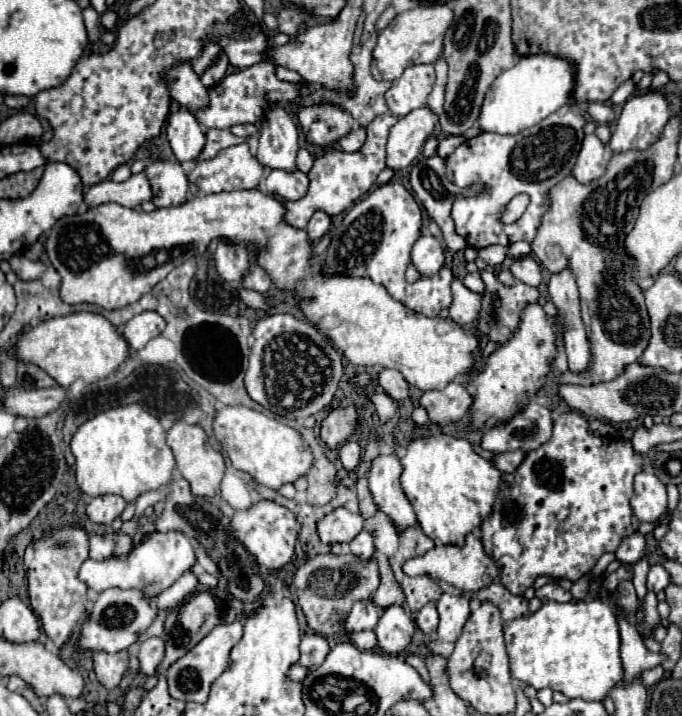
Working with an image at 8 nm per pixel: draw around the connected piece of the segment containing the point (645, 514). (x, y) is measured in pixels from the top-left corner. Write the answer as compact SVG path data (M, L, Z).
M640 472L634 476L634 496L630 504L640 522L654 522L666 512L666 486L652 472Z

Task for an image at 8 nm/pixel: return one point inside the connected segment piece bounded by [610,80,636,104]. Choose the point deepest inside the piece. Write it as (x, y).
(625, 90)

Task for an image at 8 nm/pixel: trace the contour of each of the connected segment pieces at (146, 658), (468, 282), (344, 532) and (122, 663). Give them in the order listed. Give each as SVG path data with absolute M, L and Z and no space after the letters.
M148 638L144 642L140 642L138 646L138 660L140 660L140 672L144 672L146 676L152 676L160 664L164 656L164 642L162 638Z
M466 274L462 282L464 282L464 286L470 288L472 292L478 292L478 294L480 294L480 292L484 290L484 282L480 280L480 274Z
M336 508L316 524L320 542L324 544L350 542L362 530L362 522L364 518L360 514L352 514L346 508Z
M122 650L116 654L94 652L94 672L98 676L98 682L108 690L112 690L120 684L128 666L130 666L130 652L128 650Z

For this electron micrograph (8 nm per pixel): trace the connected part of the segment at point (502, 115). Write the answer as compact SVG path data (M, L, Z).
M554 54L522 56L516 62L516 66L502 72L486 92L478 124L484 132L518 134L542 122L552 112L568 104L574 92L574 84L576 84L576 68L570 60Z

